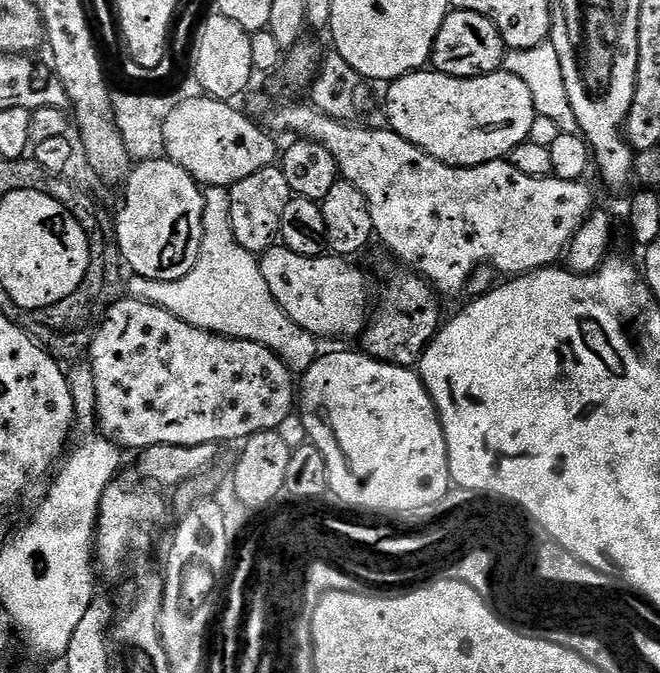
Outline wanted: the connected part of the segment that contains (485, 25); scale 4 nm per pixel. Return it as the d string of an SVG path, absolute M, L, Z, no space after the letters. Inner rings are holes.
M457 8L449 11L442 22L442 30L438 30L438 38L434 38L431 67L437 72L454 78L474 78L485 76L491 72L501 71L504 67L506 45L498 26L477 12Z

